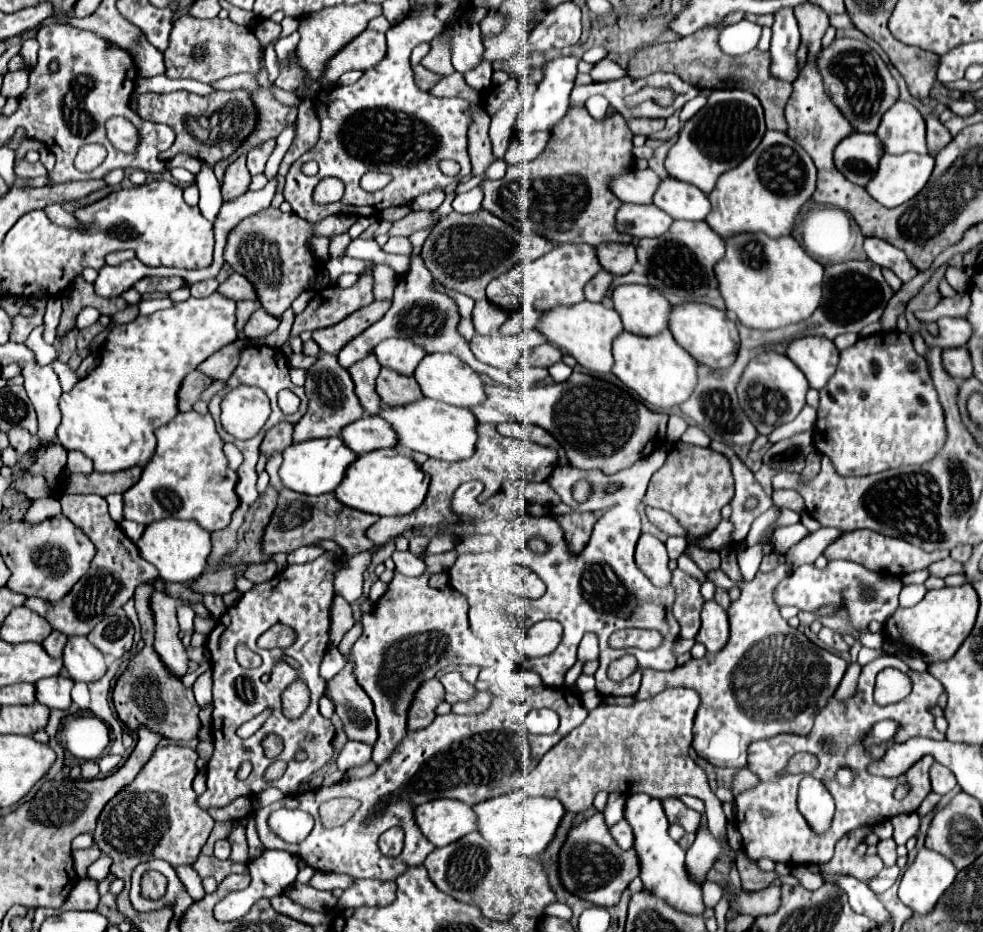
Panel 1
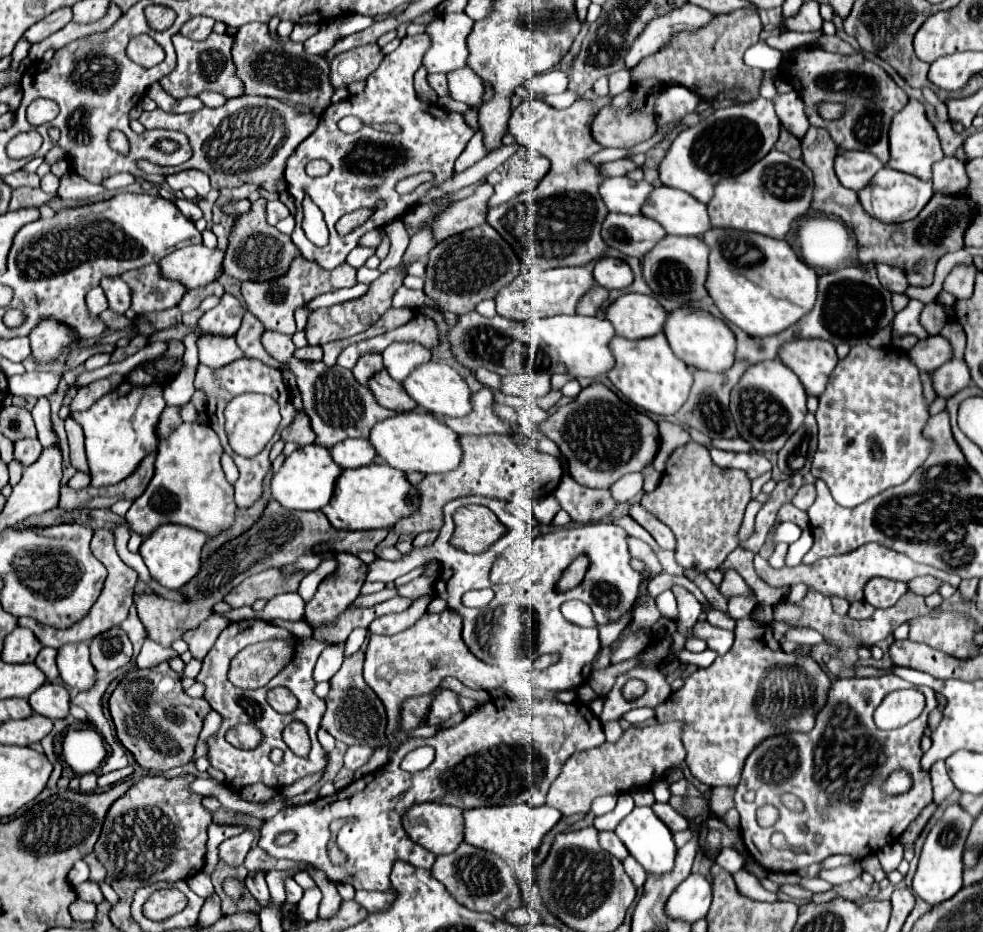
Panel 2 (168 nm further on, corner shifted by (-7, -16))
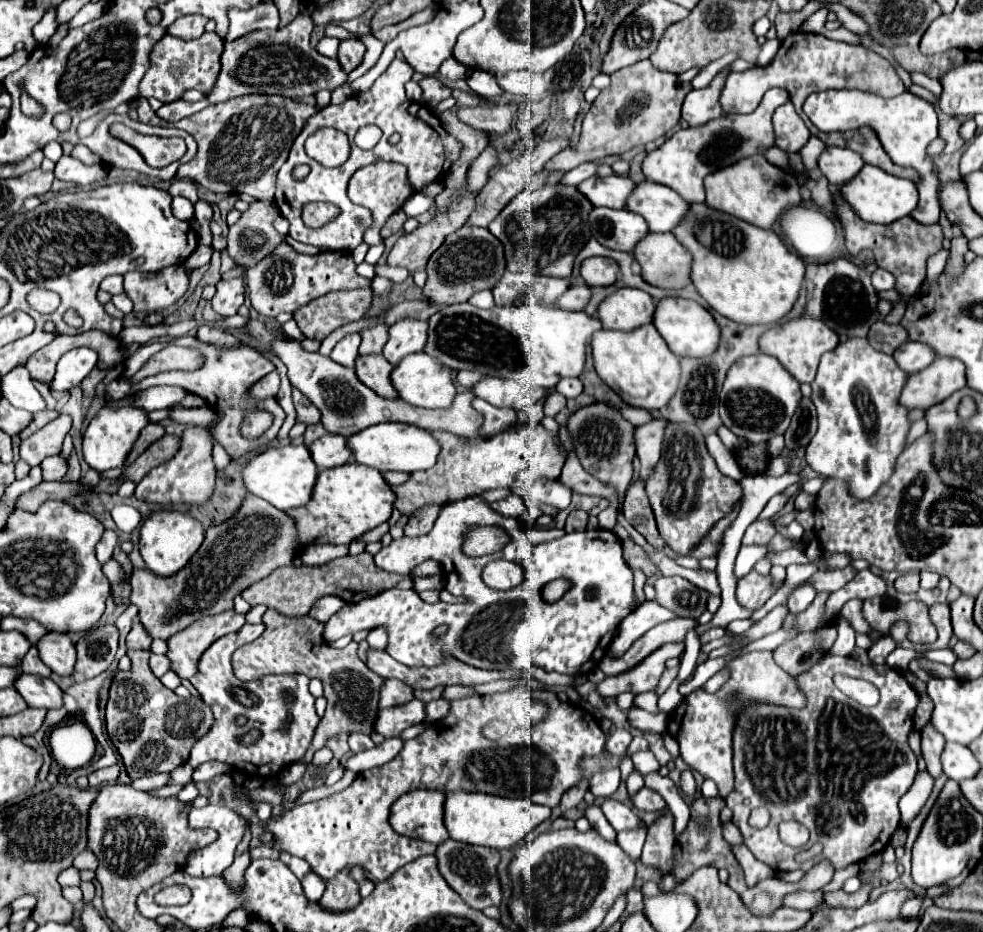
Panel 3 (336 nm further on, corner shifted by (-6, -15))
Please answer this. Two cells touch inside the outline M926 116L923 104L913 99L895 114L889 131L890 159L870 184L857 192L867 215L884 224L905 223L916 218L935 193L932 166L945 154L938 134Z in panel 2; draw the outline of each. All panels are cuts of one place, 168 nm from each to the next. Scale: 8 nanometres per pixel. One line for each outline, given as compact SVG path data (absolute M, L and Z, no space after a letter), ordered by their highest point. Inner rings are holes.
M909 99L908 104L896 113L889 131L889 153L887 167L917 176L918 179L932 180L932 166L945 155L933 124L926 117L925 107L917 100Z
M886 166L874 175L866 188L857 192L857 196L867 215L884 224L896 224L916 218L932 199L934 193L932 180L918 179L917 176L911 176L911 174Z

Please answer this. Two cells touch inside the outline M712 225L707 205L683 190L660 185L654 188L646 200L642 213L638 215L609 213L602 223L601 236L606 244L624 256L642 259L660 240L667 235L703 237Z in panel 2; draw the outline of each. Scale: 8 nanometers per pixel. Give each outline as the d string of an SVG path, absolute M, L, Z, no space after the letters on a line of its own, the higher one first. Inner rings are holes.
M669 186L654 188L641 214L661 224L667 235L703 237L712 228L706 204Z
M609 213L602 223L602 239L624 256L642 259L667 236L665 228L644 214Z

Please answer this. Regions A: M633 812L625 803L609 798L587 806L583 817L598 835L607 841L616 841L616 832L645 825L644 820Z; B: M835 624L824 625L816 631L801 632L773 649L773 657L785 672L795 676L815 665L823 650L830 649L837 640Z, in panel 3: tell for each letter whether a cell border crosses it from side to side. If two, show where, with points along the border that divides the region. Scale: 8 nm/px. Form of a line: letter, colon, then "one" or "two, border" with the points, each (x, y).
A: two, border (599, 803), (600, 810), (615, 832)
B: one

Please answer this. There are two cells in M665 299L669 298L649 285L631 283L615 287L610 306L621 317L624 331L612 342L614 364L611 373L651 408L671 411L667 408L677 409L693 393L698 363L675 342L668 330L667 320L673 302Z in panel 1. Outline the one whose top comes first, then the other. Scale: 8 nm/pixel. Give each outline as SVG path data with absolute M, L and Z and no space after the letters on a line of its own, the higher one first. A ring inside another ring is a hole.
M622 284L615 287L610 306L621 317L624 331L638 336L655 336L668 329L667 320L673 302L655 288L643 284Z
M668 329L648 337L622 331L613 339L612 356L611 373L655 410L671 411L667 409L671 406L677 409L689 399L697 385L697 361L675 342Z

